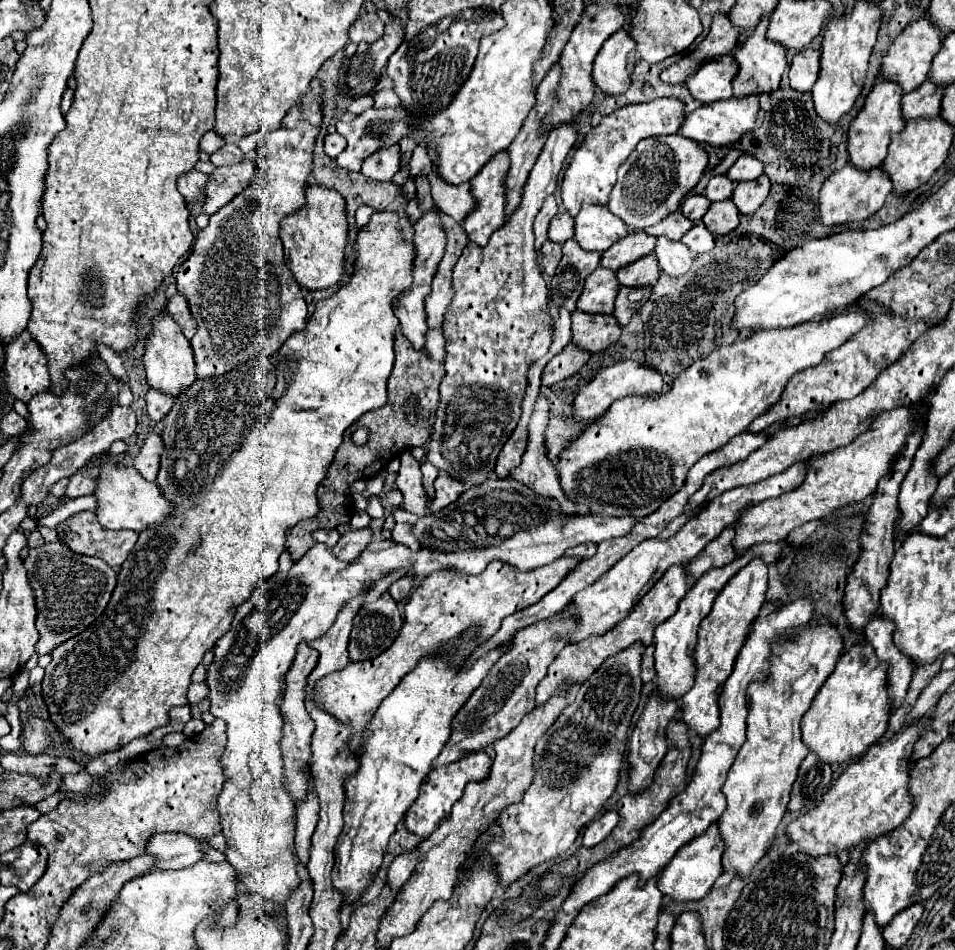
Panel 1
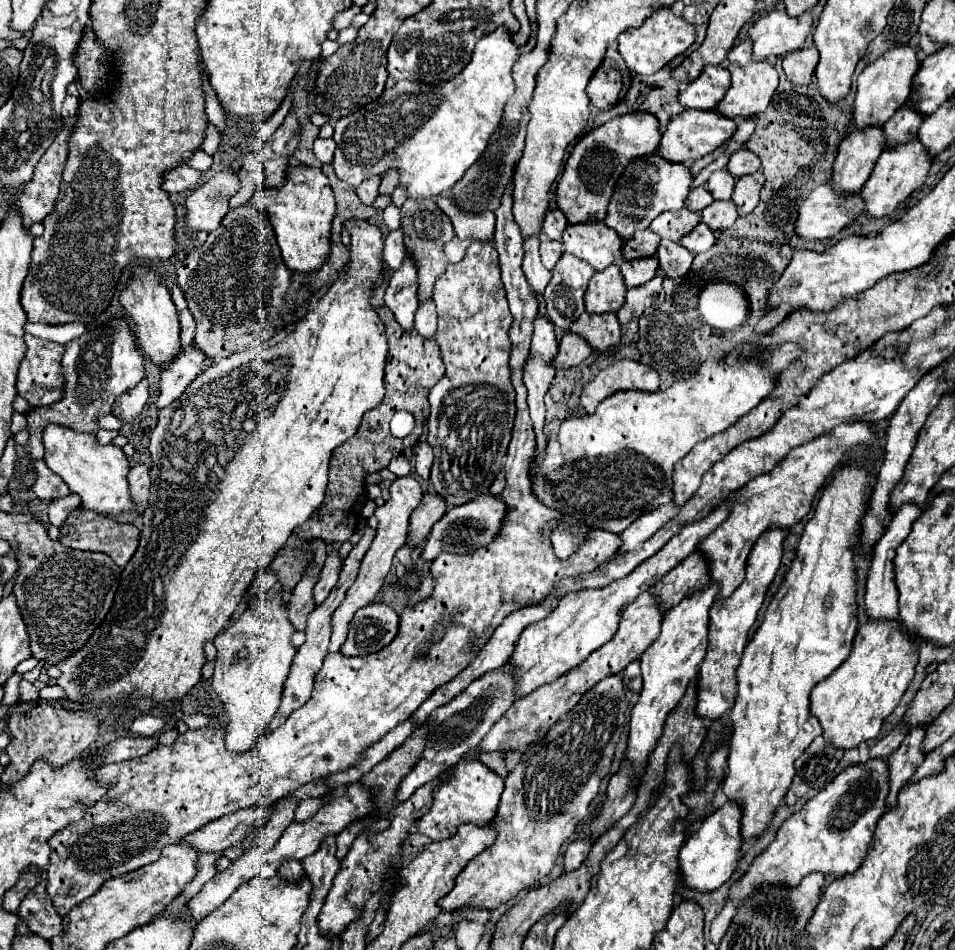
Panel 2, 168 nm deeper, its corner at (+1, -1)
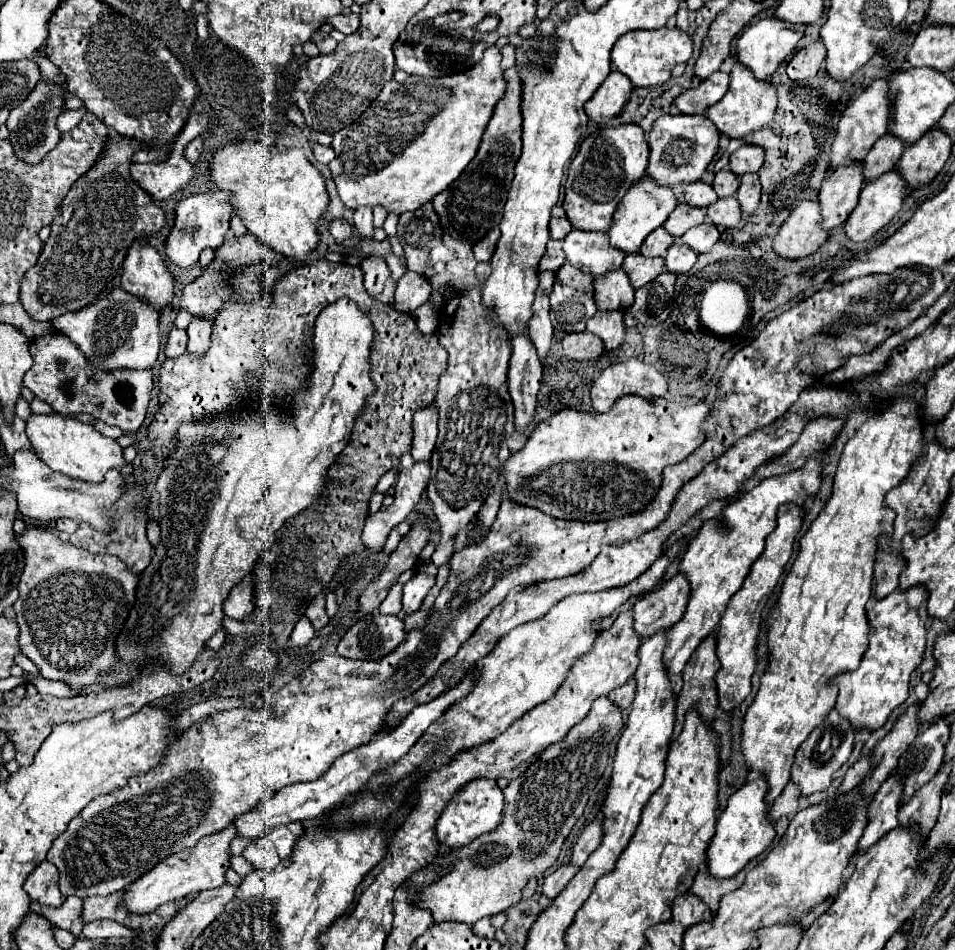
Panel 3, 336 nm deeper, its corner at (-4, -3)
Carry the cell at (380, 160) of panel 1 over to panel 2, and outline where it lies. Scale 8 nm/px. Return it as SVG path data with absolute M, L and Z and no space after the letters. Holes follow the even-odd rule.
M372 176L372 178L364 180L364 182L356 188L356 194L360 196L360 200L362 200L364 204L372 204L372 202L378 198L378 186L380 186L380 180L382 180L382 178Z

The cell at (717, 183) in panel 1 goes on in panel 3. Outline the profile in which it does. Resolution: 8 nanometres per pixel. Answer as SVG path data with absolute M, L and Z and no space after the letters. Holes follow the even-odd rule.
M719 170L713 180L713 188L717 196L733 196L739 188L739 178L731 170Z

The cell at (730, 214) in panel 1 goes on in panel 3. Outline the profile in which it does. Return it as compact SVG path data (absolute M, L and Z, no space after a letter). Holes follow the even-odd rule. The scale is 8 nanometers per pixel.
M719 198L717 202L713 202L707 208L707 216L713 220L715 226L719 228L731 228L737 226L741 220L741 208L737 204L737 200L731 198Z

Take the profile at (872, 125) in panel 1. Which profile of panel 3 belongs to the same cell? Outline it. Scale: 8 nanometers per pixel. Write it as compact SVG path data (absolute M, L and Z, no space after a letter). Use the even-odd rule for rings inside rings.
M855 162L847 168L831 172L819 190L819 206L823 216L825 232L833 232L849 218L851 210L857 206L859 192L863 188L863 166Z

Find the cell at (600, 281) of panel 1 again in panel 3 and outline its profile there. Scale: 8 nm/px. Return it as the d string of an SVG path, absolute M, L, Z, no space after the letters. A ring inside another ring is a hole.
M619 268L601 276L595 276L595 302L599 310L627 310L633 304L635 288L627 274Z

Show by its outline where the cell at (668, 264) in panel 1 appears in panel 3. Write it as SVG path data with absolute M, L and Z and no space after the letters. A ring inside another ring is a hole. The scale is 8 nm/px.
M675 240L675 244L667 250L665 270L673 274L685 274L693 268L695 260L697 260L697 254L693 252L693 248L683 244L681 240Z

